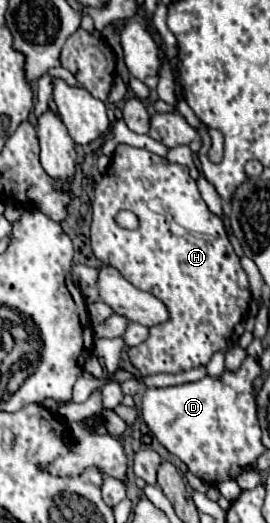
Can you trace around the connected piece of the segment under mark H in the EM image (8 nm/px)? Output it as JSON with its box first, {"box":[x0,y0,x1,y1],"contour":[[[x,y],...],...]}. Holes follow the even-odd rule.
{"box":[93,144,249,376],"contour":[[[125,144],[117,146],[111,166],[93,190],[93,254],[103,264],[117,268],[135,288],[157,296],[169,310],[165,324],[151,326],[149,338],[127,350],[131,364],[141,376],[179,374],[207,366],[215,352],[227,348],[235,326],[249,316],[249,280],[227,234],[214,239],[198,232],[187,234],[187,230],[163,210],[159,198],[183,198],[179,194],[185,194],[185,198],[201,198],[187,166],[173,166],[153,152]],[[155,198],[157,201],[149,206],[149,200]],[[119,210],[135,212],[139,228],[125,230],[117,226],[115,214]]]}

